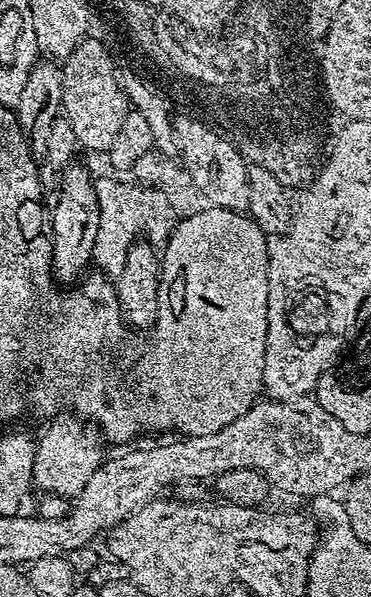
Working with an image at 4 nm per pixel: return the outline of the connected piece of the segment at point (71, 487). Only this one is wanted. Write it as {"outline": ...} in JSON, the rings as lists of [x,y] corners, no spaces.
{"outline":[[[60,416],[47,423],[48,431],[36,442],[36,455],[32,465],[31,481],[37,486],[38,491],[45,495],[60,495],[69,500],[75,499],[90,476],[97,472],[101,463],[106,458],[106,453],[100,447],[99,437],[91,438],[82,427],[81,423],[72,416]]]}

